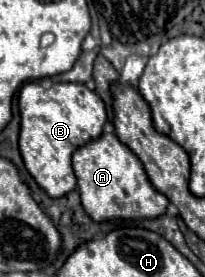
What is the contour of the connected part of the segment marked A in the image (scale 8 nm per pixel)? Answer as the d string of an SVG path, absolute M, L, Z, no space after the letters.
M104 133L100 139L76 149L72 165L78 177L82 207L94 221L158 219L166 213L170 201L152 187L140 159L114 133Z

